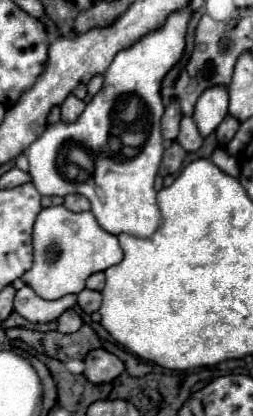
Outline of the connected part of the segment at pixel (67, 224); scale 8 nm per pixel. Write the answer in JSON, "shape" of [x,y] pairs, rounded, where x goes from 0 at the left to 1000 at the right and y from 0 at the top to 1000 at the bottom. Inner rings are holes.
{"shape":[[[206,493],[158,507],[126,555],[126,594],[134,637],[79,671],[166,719],[237,719],[277,704],[308,709],[340,690],[340,671],[364,656],[419,651],[490,618],[466,570],[411,555],[356,507],[292,512],[253,493]]]}

